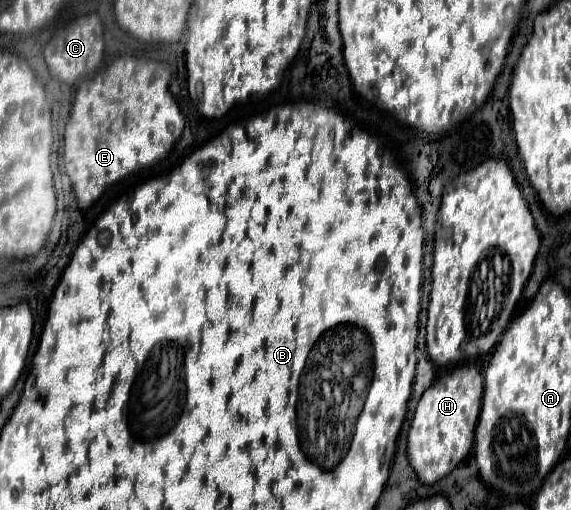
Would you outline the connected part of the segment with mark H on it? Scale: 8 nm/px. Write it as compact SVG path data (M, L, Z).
M458 366L440 376L420 398L408 432L408 460L422 484L434 484L450 474L470 452L480 414L484 378L476 366Z

